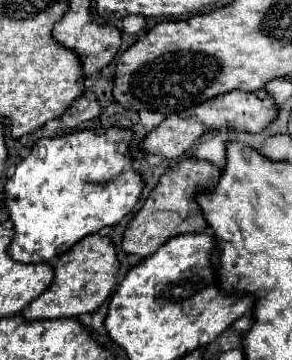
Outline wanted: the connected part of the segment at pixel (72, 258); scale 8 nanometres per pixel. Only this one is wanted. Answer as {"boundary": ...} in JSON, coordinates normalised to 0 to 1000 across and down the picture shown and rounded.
{"boundary":[[[312,650],[202,711],[202,722],[182,739],[188,767],[175,794],[92,856],[79,856],[72,878],[86,878],[92,889],[175,889],[175,883],[257,883],[271,872],[318,867],[373,828],[401,783],[401,750],[408,722],[387,672],[360,656]]]}

